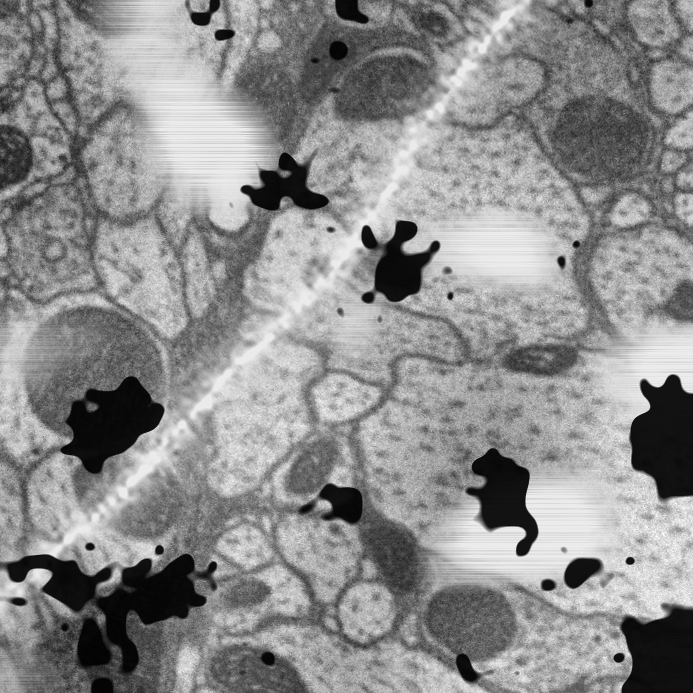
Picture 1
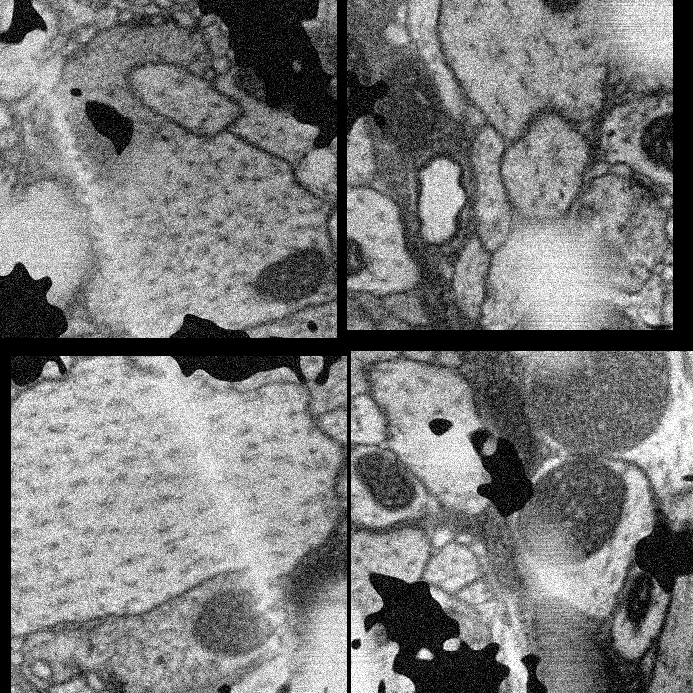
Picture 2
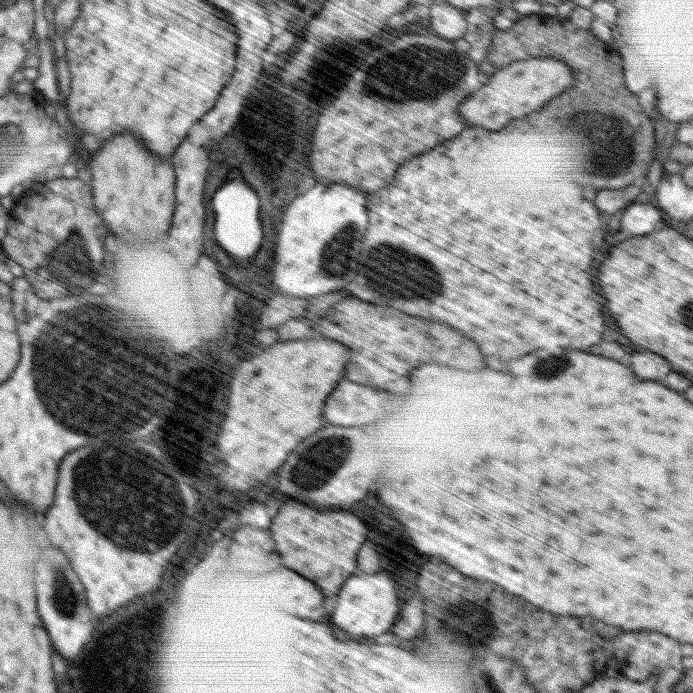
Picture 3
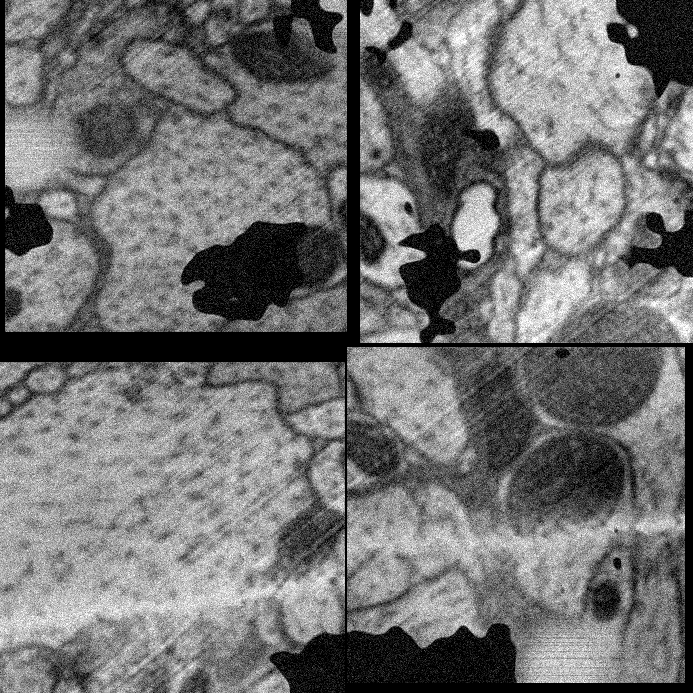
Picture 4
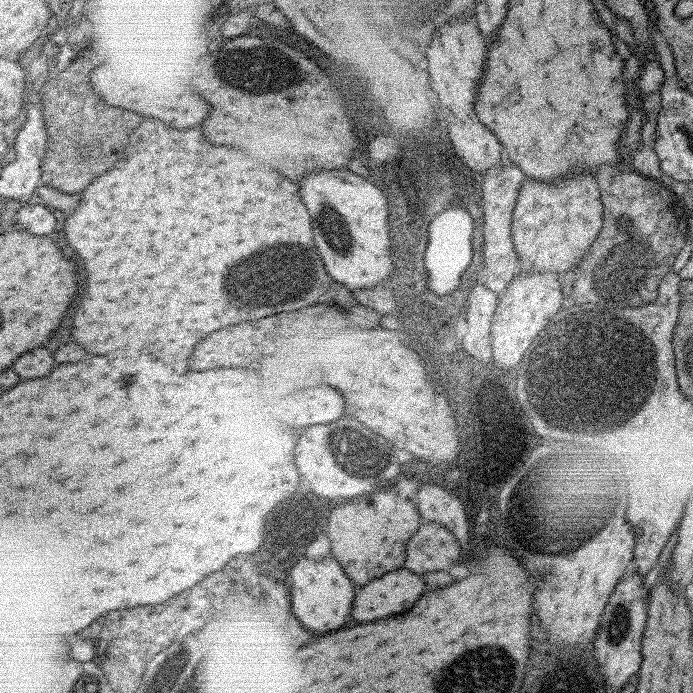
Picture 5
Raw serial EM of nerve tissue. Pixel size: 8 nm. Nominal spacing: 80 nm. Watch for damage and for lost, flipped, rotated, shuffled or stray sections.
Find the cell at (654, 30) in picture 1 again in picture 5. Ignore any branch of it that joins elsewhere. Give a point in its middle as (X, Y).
(15, 20)

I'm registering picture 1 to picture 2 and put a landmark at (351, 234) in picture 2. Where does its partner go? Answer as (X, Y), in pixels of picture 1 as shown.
(322, 248)

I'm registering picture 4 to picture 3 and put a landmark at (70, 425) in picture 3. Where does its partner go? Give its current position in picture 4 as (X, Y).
(623, 414)

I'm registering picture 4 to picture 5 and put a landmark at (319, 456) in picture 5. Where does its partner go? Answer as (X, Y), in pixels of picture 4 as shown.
(326, 471)

